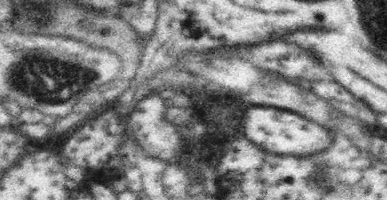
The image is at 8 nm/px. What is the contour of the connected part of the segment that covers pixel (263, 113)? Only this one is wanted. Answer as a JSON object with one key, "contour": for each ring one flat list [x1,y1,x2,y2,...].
{"contour":[[251,107,251,109,245,111,245,115,241,115,241,119,243,119,243,127,245,127,247,139,251,139,253,143,257,143,263,149,267,149,271,153,277,153,277,155,305,157,305,155,313,155,313,153,323,151,332,142,332,133,329,133,327,128,298,113,281,111,277,107]]}

